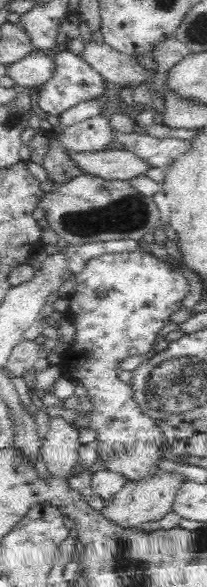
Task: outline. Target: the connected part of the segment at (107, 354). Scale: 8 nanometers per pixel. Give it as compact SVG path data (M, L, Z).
M145 252L115 253L94 258L89 266L83 269L81 275L73 275L78 281L76 292L69 298L70 305L63 313L77 329L76 338L72 341L74 346L67 350L59 359L63 377L73 379L77 385L87 388L88 396L94 403L91 413L83 413L85 416L73 424L77 430L82 427L91 427L97 430L99 459L103 460L109 471L121 473L128 481L139 481L145 477L151 477L159 470L154 463L162 459L161 448L167 447L163 434L154 421L145 415L133 401L130 386L125 385L117 377L119 364L129 355L139 355L154 349L156 333L167 325L170 315L177 311L181 301L189 295L191 286L189 280L179 270L173 270L166 266L155 256Z

